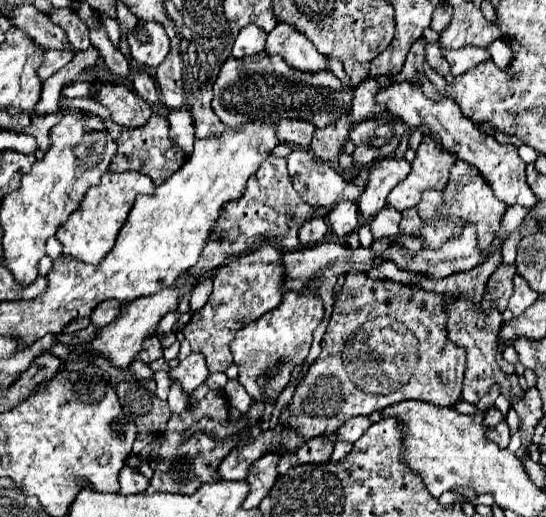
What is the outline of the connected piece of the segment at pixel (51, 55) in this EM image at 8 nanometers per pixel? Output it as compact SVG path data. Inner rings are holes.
M45 50L41 66L37 68L37 76L41 80L47 80L51 74L55 74L67 62L71 62L71 58L73 58L73 52L69 50Z

